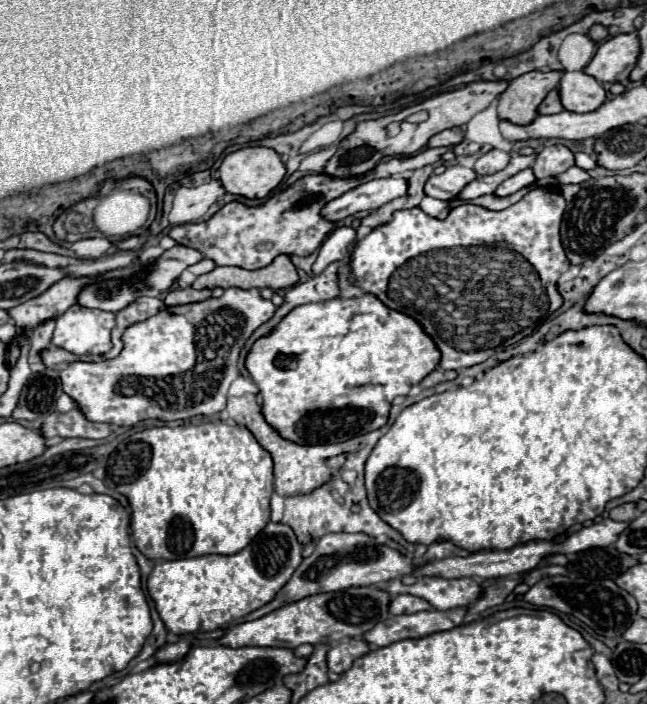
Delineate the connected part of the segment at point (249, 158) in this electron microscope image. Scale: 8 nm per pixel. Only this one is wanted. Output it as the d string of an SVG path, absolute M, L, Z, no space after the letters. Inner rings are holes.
M262 146L230 152L220 166L220 182L222 182L224 190L230 194L236 194L236 196L250 198L250 200L266 198L282 182L284 174L286 174L286 168L284 168L280 156L274 150L262 148Z

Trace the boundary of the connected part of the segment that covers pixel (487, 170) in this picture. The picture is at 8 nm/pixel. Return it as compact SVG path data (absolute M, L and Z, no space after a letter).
M490 150L488 154L484 154L484 156L480 156L480 158L476 160L474 170L476 170L476 174L480 174L480 176L496 174L496 172L500 172L502 168L506 168L508 160L510 160L510 154L506 154L506 152L502 152L502 150Z

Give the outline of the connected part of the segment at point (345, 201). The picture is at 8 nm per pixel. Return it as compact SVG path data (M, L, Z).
M404 176L370 180L350 192L346 192L344 196L328 202L326 208L322 210L322 214L328 220L342 222L348 216L354 216L358 212L376 210L376 208L392 202L394 198L404 196L406 192L408 192L408 178L404 178Z

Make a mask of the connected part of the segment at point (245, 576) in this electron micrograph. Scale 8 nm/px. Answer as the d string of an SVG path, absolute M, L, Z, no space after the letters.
M268 522L268 526L234 556L198 556L186 560L158 562L148 576L148 594L172 634L212 632L246 614L262 608L280 592L300 564L302 546L286 524Z

